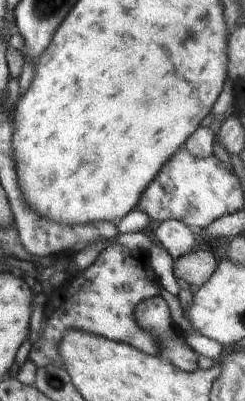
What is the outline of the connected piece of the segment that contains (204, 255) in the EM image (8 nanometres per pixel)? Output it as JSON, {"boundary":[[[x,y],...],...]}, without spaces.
{"boundary":[[[193,249],[173,261],[173,273],[192,288],[201,287],[215,273],[217,260],[207,249]]]}

